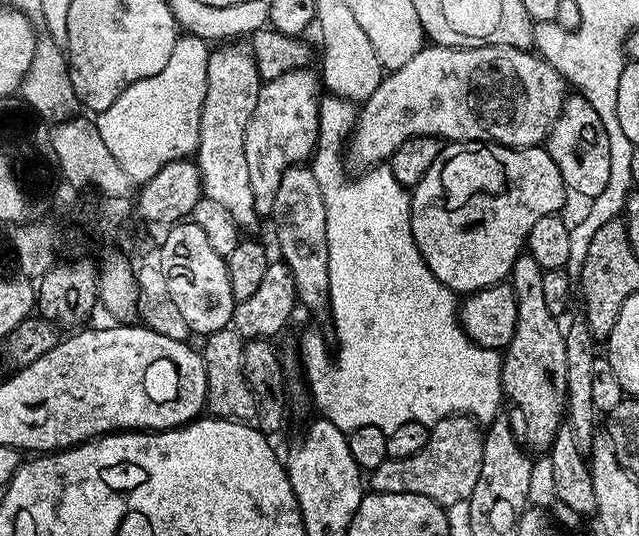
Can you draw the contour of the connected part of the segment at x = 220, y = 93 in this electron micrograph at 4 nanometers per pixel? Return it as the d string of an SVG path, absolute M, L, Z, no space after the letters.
M224 43L209 52L206 67L206 99L202 103L200 134L194 160L200 172L201 194L218 203L218 207L226 211L226 215L241 231L248 231L262 221L254 207L254 191L250 188L250 170L246 167L246 127L250 123L250 115L254 115L254 103L258 103L258 91L262 82L251 52L240 45L243 44Z

